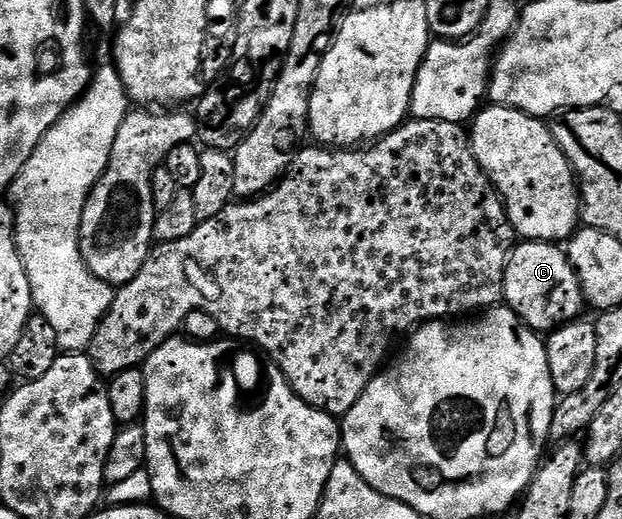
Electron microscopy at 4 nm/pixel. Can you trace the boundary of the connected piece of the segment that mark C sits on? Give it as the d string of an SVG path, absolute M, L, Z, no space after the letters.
M521 241L514 246L505 267L504 302L538 333L552 333L564 323L582 318L587 304L581 282L568 254L555 243Z

